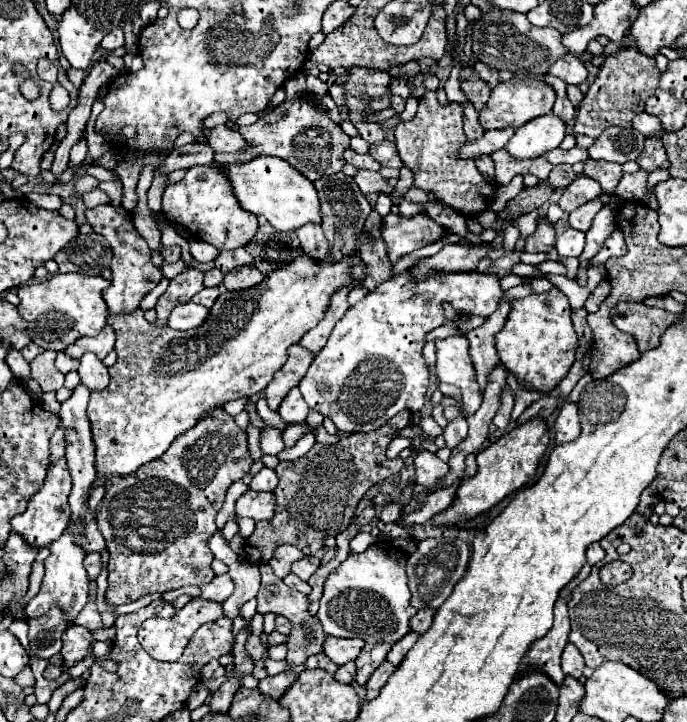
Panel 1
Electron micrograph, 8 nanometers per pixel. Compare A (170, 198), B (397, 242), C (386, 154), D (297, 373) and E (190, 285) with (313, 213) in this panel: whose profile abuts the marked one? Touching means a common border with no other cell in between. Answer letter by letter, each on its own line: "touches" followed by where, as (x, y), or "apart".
A: touches (234, 194)
B: apart
C: apart
D: apart
E: apart

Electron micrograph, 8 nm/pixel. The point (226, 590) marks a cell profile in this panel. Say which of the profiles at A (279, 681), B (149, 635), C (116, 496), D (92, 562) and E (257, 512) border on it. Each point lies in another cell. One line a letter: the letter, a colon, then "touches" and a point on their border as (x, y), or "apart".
A: apart
B: touches (210, 600)
C: touches (208, 582)
D: apart
E: apart

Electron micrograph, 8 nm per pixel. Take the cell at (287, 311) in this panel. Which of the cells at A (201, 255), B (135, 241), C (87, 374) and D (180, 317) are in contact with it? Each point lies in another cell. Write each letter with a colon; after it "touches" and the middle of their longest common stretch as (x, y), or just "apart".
A: apart
B: touches (124, 314)
C: touches (107, 385)
D: touches (190, 328)

